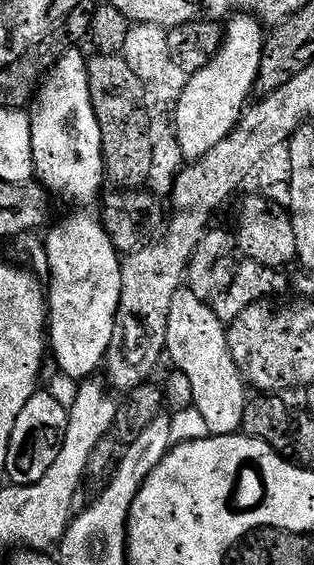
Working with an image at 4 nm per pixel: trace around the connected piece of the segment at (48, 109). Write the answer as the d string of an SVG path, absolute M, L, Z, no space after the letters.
M69 49L53 65L49 74L44 74L39 88L31 101L29 123L29 146L33 152L33 172L36 180L49 190L54 198L62 197L73 205L89 205L98 200L97 191L101 181L106 180L105 164L101 154L101 140L98 135L97 116L89 94L89 70L86 54L77 49Z

